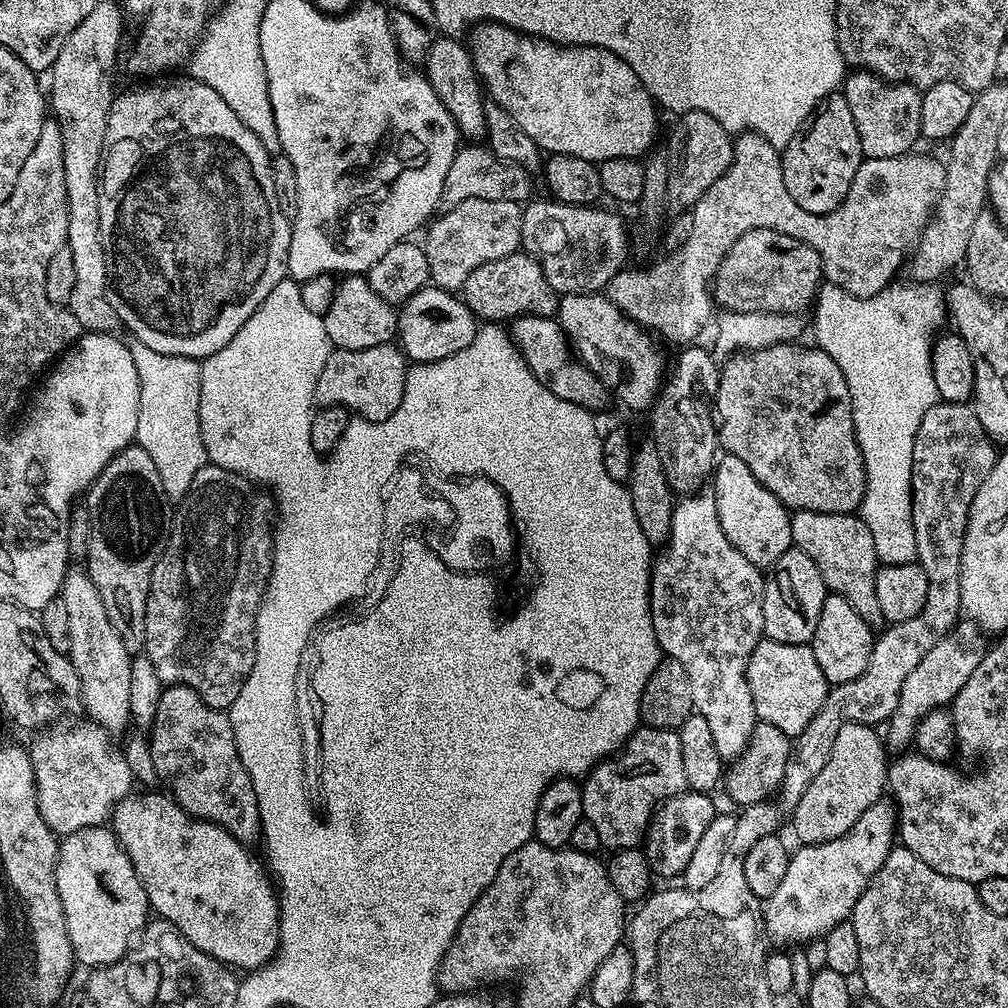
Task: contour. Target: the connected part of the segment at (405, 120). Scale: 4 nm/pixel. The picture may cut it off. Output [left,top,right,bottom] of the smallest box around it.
[262,8,462,282]

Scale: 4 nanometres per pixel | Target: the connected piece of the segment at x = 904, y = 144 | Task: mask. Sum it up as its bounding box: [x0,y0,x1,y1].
[842,70,922,158]

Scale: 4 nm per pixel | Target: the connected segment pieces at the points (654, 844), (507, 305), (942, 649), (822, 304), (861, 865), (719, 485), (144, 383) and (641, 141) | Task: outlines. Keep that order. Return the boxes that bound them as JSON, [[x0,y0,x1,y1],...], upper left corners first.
[[642,790,718,877],[462,251,558,322],[882,631,986,753],[810,282,946,565],[762,802,898,946],[710,454,793,569],[127,338,206,502],[470,22,658,166]]

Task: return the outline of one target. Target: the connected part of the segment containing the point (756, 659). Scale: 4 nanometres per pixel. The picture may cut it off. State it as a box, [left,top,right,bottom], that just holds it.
[748,639,830,738]

